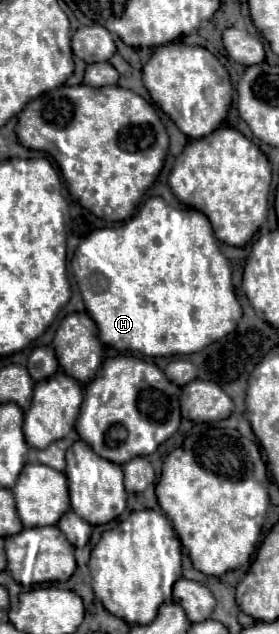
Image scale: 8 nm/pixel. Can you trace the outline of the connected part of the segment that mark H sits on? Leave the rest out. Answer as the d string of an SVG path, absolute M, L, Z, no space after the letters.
M160 196L148 198L142 208L138 210L136 216L132 216L130 220L122 222L120 226L114 228L100 228L94 230L85 236L82 244L76 248L74 258L72 258L72 272L74 278L78 282L78 288L82 292L84 304L88 314L92 316L92 320L96 322L98 330L100 330L100 340L116 350L132 350L132 352L140 352L144 356L182 356L182 354L194 354L204 350L206 346L214 344L216 340L224 338L226 334L230 334L232 330L236 330L238 320L242 318L242 308L236 300L234 294L234 286L232 286L232 270L230 270L230 262L226 260L226 256L220 252L218 240L212 232L212 226L208 222L208 218L194 210L194 208L172 208L168 206Z

